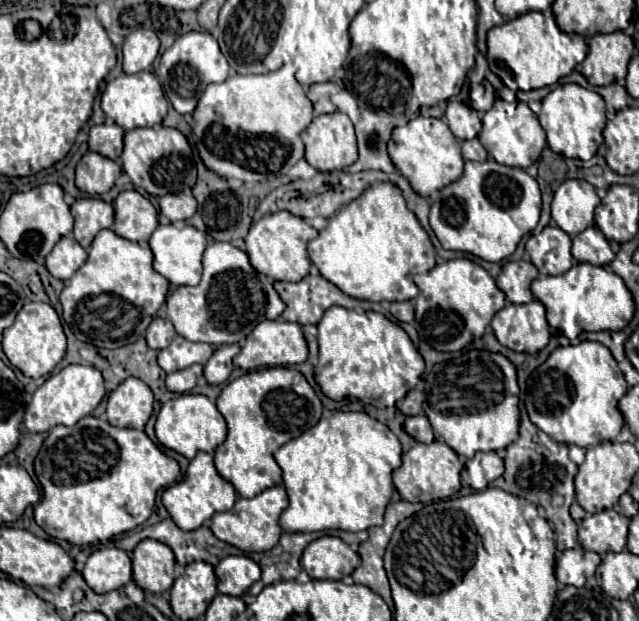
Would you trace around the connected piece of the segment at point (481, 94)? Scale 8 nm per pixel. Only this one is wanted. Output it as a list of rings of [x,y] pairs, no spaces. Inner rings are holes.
[[[488,81],[474,83],[474,85],[470,87],[470,105],[472,105],[476,111],[480,111],[480,113],[488,111],[488,109],[492,107],[494,99],[496,99],[494,87],[492,87]]]

